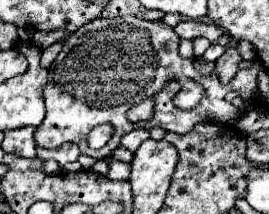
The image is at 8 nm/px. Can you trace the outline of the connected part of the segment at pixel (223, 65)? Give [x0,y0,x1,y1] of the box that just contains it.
[215,48,241,82]

